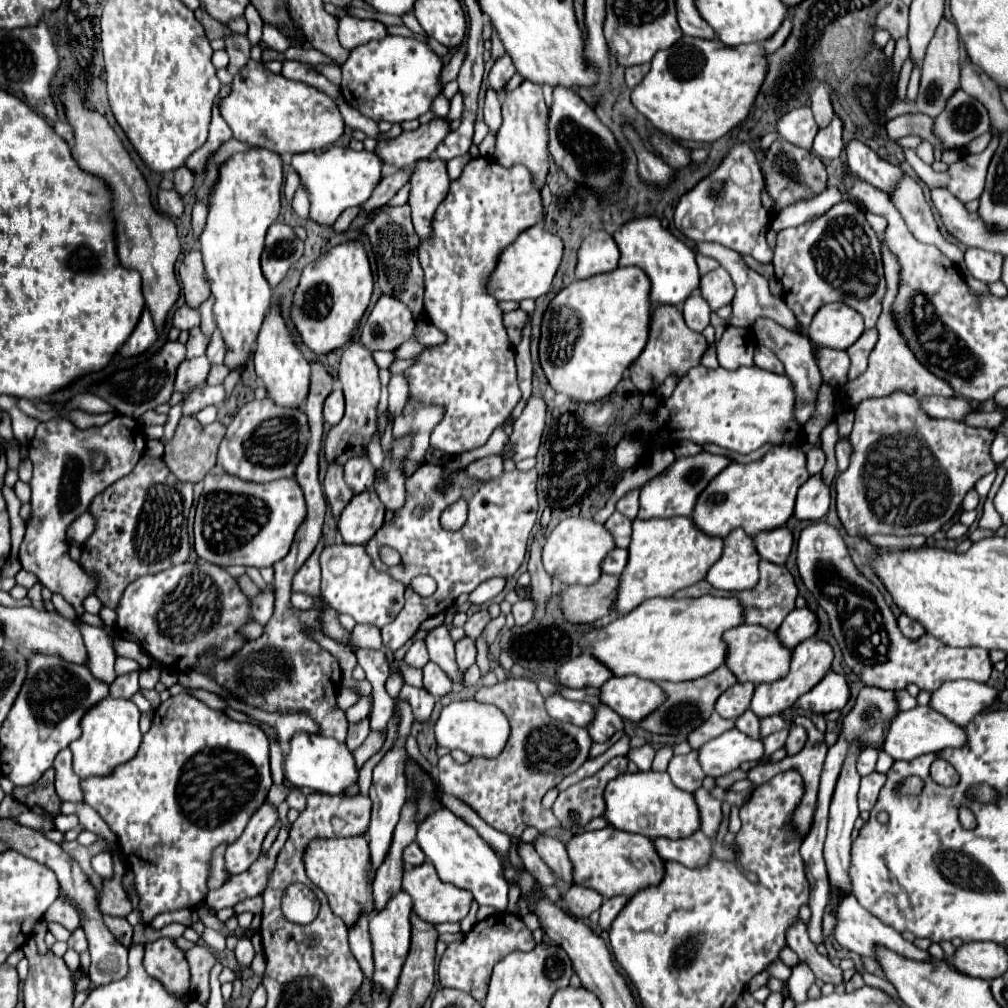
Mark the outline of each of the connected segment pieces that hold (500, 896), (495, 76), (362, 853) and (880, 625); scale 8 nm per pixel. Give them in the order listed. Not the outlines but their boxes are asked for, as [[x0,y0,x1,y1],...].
[[416,809,508,911],[488,53,516,97],[304,835,374,929],[798,521,992,691]]

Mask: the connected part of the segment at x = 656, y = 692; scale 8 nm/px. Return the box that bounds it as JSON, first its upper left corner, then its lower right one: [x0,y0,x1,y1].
[600,675,664,723]

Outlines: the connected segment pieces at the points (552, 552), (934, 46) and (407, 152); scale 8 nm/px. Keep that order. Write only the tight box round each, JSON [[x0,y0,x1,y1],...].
[[542,517,616,585],[885,19,960,120],[376,119,450,169]]

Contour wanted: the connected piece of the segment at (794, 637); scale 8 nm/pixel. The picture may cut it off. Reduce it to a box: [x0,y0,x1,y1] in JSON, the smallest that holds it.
[776,607,818,649]

